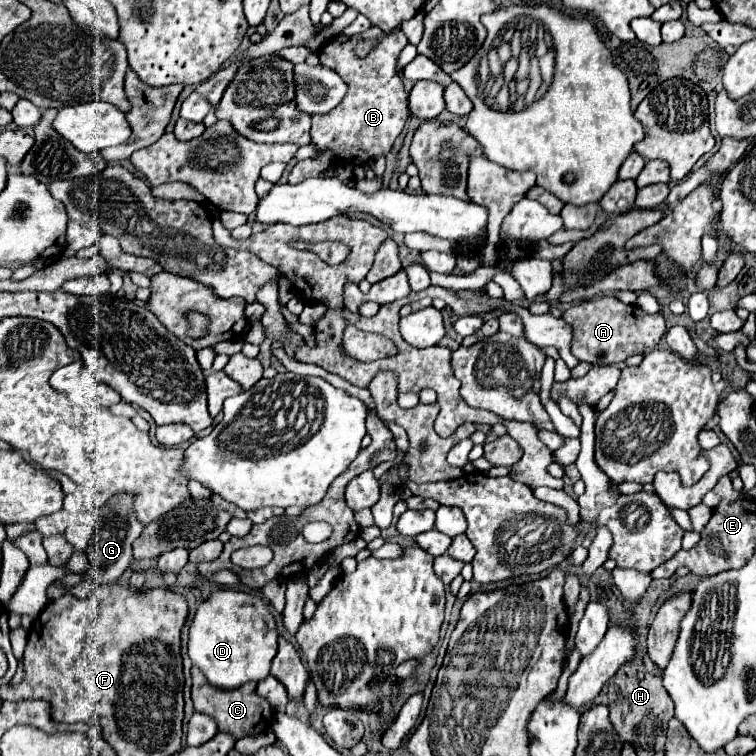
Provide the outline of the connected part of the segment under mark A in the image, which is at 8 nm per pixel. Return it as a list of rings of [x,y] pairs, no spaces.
[[[602,296],[570,306],[564,320],[572,326],[572,354],[588,364],[620,364],[632,354],[652,350],[666,332],[662,314],[646,314],[638,306],[626,306],[614,296]]]

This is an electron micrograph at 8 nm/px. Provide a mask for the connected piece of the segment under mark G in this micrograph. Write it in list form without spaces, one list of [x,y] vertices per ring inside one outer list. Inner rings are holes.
[[[114,494],[104,506],[106,508],[102,510],[102,516],[98,520],[96,534],[86,548],[90,568],[82,572],[82,582],[68,588],[68,592],[66,592],[66,594],[80,598],[80,600],[88,598],[102,584],[114,584],[126,572],[126,568],[132,562],[132,542],[142,534],[142,528],[144,528],[142,522],[136,518],[132,494]]]

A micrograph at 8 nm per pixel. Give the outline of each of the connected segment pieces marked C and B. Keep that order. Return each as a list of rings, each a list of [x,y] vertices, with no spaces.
[[[192,666],[192,700],[196,712],[208,714],[216,720],[220,732],[228,732],[234,738],[244,738],[244,736],[254,736],[260,732],[270,730],[270,722],[274,722],[274,708],[266,702],[266,698],[256,694],[256,684],[244,684],[234,690],[220,690],[208,684],[204,674],[200,672],[198,666]]]
[[[370,26],[366,34],[358,36],[332,36],[318,52],[320,64],[336,70],[340,78],[346,82],[348,92],[346,98],[328,114],[324,116],[312,116],[312,146],[316,148],[316,158],[298,162],[294,170],[290,172],[288,182],[298,184],[310,176],[326,176],[330,168],[330,150],[338,146],[362,146],[362,142],[368,142],[368,160],[374,156],[388,154],[394,140],[400,136],[406,118],[408,118],[408,102],[406,102],[406,90],[402,78],[396,74],[396,60],[402,48],[408,44],[408,38],[402,30],[392,32],[390,36],[382,36],[376,50],[372,50],[366,58],[356,58],[352,48],[358,42],[358,38],[378,38],[382,36],[382,30],[378,26]]]

